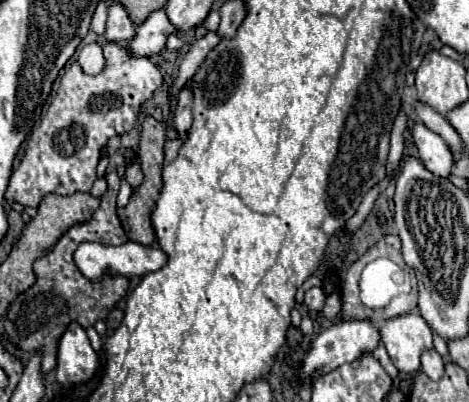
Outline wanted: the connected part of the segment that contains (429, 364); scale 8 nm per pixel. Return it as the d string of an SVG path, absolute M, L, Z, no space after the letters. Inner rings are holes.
M427 350L421 356L421 370L431 378L431 380L439 380L445 372L443 368L443 358L439 356L437 350Z

